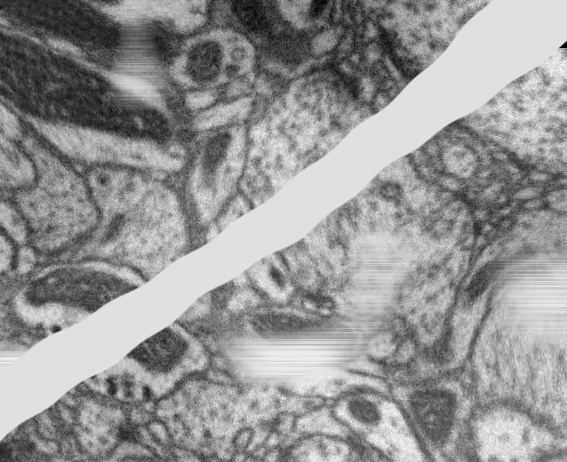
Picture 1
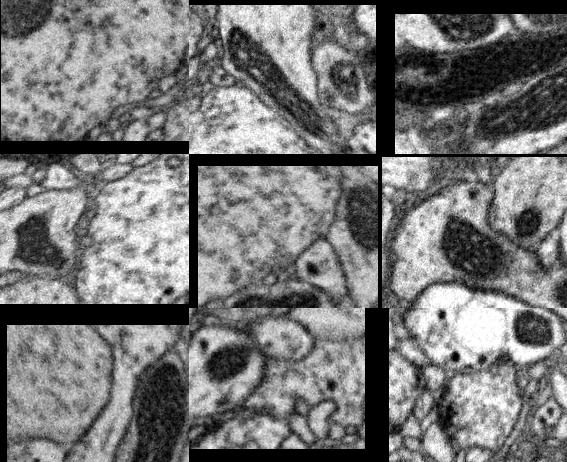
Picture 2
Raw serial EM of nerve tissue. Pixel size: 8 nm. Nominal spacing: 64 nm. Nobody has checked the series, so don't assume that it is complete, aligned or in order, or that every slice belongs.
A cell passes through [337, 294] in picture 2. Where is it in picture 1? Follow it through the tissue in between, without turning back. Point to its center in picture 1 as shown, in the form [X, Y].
[268, 279]

